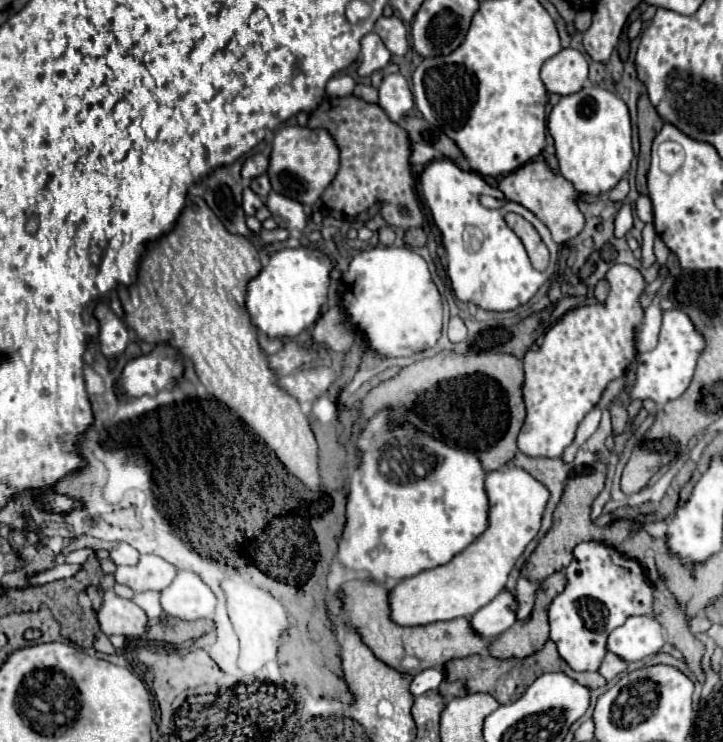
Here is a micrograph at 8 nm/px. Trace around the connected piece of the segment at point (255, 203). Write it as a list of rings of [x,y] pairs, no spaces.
[[[246,190],[246,192],[244,192],[244,202],[242,202],[242,206],[244,206],[244,212],[246,212],[248,216],[254,216],[254,214],[256,214],[256,208],[262,206],[262,200],[260,200],[252,190]]]

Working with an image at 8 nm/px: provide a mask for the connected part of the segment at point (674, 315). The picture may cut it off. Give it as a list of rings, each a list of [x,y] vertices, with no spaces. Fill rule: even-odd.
[[[682,310],[664,312],[658,346],[650,352],[640,354],[638,376],[636,376],[634,384],[624,388],[616,398],[624,406],[628,406],[632,400],[654,400],[656,404],[664,406],[666,402],[680,398],[694,378],[696,362],[698,362],[704,348],[706,348],[706,340],[686,312],[682,312]]]

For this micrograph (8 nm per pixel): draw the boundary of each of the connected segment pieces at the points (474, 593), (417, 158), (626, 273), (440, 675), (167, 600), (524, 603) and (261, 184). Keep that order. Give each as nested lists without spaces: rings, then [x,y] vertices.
[[[504,466],[488,474],[486,490],[490,500],[488,530],[464,552],[452,558],[452,562],[424,570],[412,578],[404,578],[390,590],[392,618],[396,618],[402,626],[422,626],[438,620],[474,616],[506,586],[508,574],[516,566],[516,560],[536,538],[550,500],[550,490],[542,482],[538,482],[524,468]]]
[[[414,144],[412,146],[412,166],[426,166],[436,158],[436,150],[430,144]]]
[[[614,264],[606,280],[610,282],[606,304],[570,310],[546,331],[540,350],[530,349],[524,356],[524,402],[528,414],[520,430],[518,448],[526,456],[560,458],[564,448],[574,442],[578,424],[598,404],[606,384],[622,376],[636,354],[634,332],[642,320],[638,296],[646,286],[644,278],[628,264]]]
[[[428,668],[428,670],[422,670],[414,676],[412,684],[410,684],[410,690],[414,696],[420,696],[428,690],[436,690],[444,680],[444,670],[440,668]]]
[[[178,572],[174,582],[162,590],[162,608],[168,616],[182,620],[208,618],[216,608],[216,594],[194,572]]]
[[[518,578],[516,584],[516,596],[520,598],[520,610],[518,610],[518,620],[524,620],[530,616],[530,612],[534,610],[534,602],[536,602],[536,592],[540,590],[538,582],[532,582],[528,578]]]
[[[262,174],[262,176],[258,176],[258,178],[254,178],[252,180],[252,184],[250,184],[250,188],[264,200],[266,196],[268,196],[268,192],[270,192],[270,180],[268,180],[268,176],[266,174]]]

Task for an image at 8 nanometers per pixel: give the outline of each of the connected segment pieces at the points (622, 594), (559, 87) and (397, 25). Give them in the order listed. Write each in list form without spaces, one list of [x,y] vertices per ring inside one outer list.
[[[598,542],[578,544],[564,574],[568,586],[552,600],[548,610],[550,638],[572,670],[598,670],[608,652],[608,634],[622,626],[628,616],[652,612],[652,588],[644,576],[644,568],[636,560]]]
[[[564,48],[544,62],[540,78],[548,92],[568,96],[584,86],[588,78],[588,62],[578,50]]]
[[[396,16],[390,18],[378,18],[374,32],[382,38],[382,42],[386,44],[386,48],[396,54],[396,56],[404,56],[408,50],[408,30],[404,26],[404,22]]]

